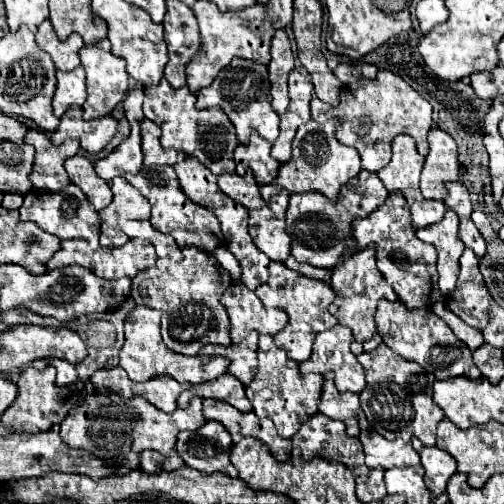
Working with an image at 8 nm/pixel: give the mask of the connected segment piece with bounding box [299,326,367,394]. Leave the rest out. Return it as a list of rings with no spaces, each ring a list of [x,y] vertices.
[[[335,326],[331,330],[321,332],[315,338],[313,354],[307,362],[299,364],[301,374],[327,374],[329,370],[335,372],[335,386],[339,392],[355,392],[363,390],[365,374],[363,366],[359,366],[357,356],[351,352],[351,330],[347,326]]]

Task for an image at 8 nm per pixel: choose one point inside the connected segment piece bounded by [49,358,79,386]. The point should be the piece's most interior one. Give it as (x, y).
(66, 374)

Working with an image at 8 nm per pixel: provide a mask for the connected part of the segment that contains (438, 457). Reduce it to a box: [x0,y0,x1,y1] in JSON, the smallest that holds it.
[411,438,457,496]

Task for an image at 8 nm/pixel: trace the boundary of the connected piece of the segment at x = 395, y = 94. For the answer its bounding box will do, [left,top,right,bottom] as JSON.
[311,70,433,172]

